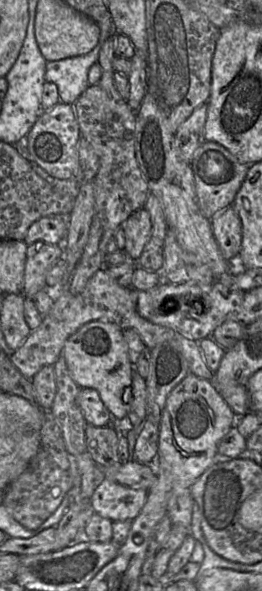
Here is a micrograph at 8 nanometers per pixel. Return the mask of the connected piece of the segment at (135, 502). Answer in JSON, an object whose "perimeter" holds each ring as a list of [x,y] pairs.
{"perimeter":[[[104,478],[96,487],[90,505],[101,517],[111,521],[132,521],[141,512],[148,490],[119,484]]]}

